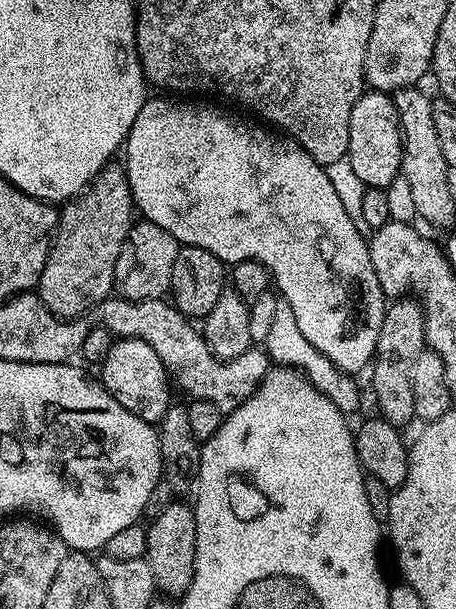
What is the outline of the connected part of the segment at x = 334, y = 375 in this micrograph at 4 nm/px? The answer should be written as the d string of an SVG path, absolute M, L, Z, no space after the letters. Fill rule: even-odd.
M280 301L270 332L266 335L262 346L273 363L299 370L310 384L314 384L314 388L318 388L346 416L352 416L352 413L359 408L360 386L356 383L357 379L339 370L329 358L318 352L318 348L314 348L314 344L310 344L310 340L306 340L306 336L302 336L302 332L298 329L298 320L294 320L294 312L290 312L290 304Z

